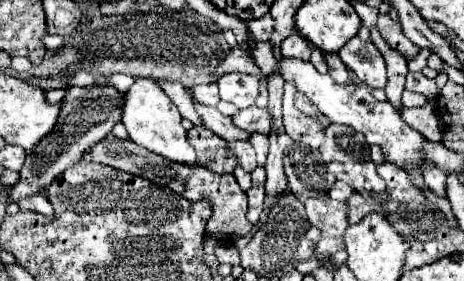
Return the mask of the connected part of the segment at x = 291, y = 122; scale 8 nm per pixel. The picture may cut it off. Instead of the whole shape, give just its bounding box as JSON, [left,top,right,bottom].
[283,83,323,147]

